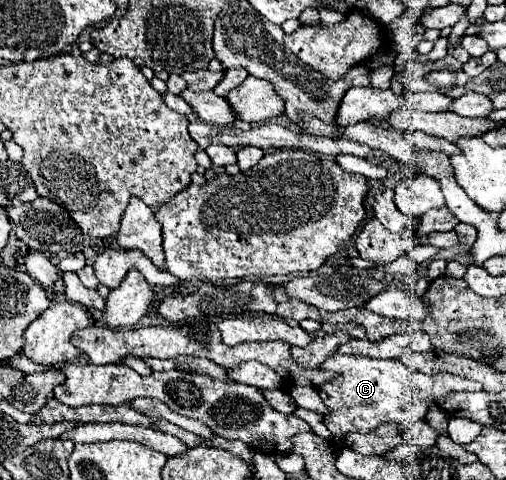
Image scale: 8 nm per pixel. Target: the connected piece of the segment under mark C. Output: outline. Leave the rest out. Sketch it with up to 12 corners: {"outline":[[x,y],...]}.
{"outline":[[334,353],[320,369],[336,439],[386,421],[414,423],[450,393],[458,375]]}

